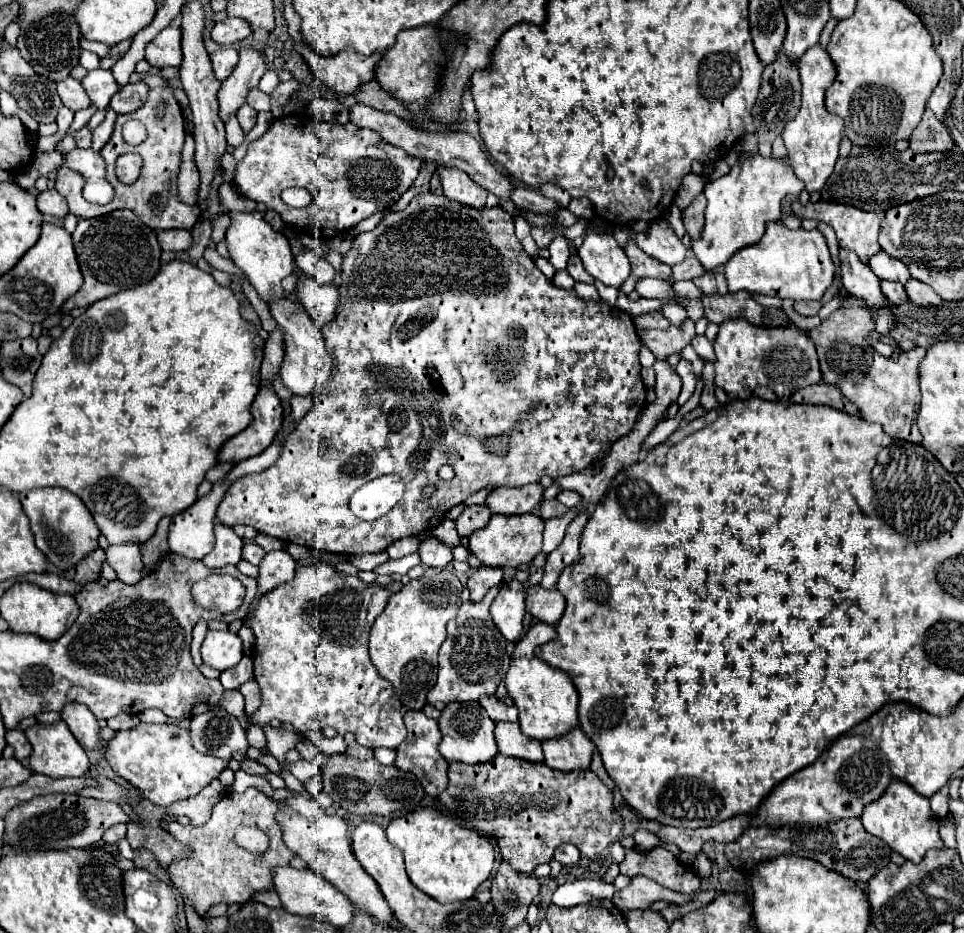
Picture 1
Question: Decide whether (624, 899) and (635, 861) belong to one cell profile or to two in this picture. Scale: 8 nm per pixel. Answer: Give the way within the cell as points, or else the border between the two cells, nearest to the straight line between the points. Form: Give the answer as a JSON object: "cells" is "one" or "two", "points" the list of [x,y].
{"cells":"two","points":[[632,877],[646,876],[646,878],[655,880],[660,886],[673,890],[675,893],[687,894],[688,896],[697,893]]}

